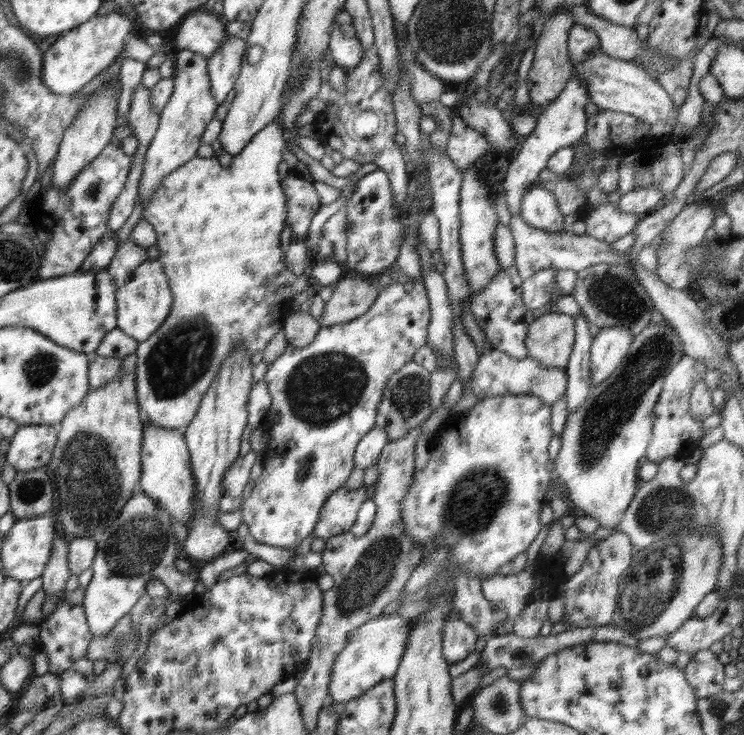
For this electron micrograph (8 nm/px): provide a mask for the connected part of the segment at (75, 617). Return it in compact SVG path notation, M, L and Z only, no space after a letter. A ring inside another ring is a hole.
M60 603L58 609L54 610L46 619L42 620L39 625L39 646L46 656L48 656L48 664L50 664L49 672L57 674L64 672L70 668L74 661L86 655L92 632L88 628L84 607L80 603L64 604Z

